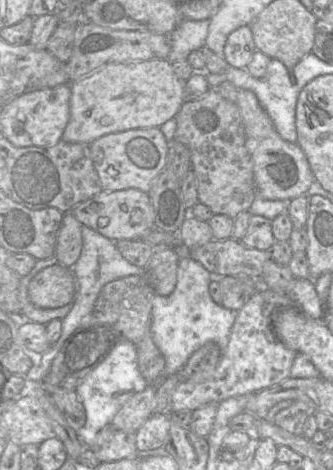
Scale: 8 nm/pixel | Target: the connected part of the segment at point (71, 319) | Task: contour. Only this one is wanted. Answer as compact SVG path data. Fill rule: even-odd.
M82 225L81 232L83 241L81 254L71 268L77 281L77 294L74 305L66 317L62 319L61 335L57 342L54 345L51 345L47 351L42 353L40 363L33 365L27 373L26 378L29 380L37 382L43 382L45 380L54 358L66 339L92 314L96 300L103 286L126 276L143 274L145 271L145 268L140 268L129 263L117 249L114 240L111 240L84 225Z

